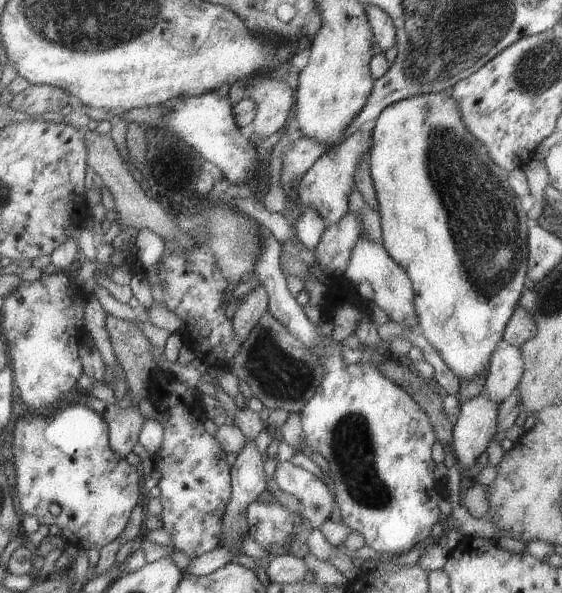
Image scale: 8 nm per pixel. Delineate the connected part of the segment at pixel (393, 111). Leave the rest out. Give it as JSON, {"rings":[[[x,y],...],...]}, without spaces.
{"rings":[[[449,91],[416,95],[387,106],[373,122],[372,136],[370,136],[370,152],[368,154],[374,190],[378,197],[378,210],[381,216],[383,245],[388,254],[408,273],[414,289],[414,304],[418,316],[418,333],[422,334],[440,354],[446,366],[459,380],[474,380],[489,368],[492,353],[503,345],[503,334],[508,320],[519,306],[519,300],[524,289],[527,288],[527,272],[529,262],[529,246],[527,236],[529,232],[528,217],[520,197],[512,191],[504,172],[494,160],[482,142],[478,142],[472,133],[468,132],[462,120],[456,98]]]}

